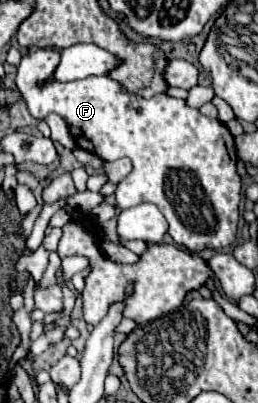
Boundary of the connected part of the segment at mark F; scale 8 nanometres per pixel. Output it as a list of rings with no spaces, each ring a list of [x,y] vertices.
[[[35,49],[23,55],[17,67],[17,89],[21,91],[29,113],[35,119],[45,119],[49,113],[57,113],[69,127],[77,145],[103,161],[115,161],[129,157],[133,171],[117,185],[115,199],[119,207],[133,207],[139,203],[153,203],[159,207],[169,223],[169,235],[173,241],[189,253],[201,253],[205,249],[219,251],[235,241],[237,221],[239,221],[239,201],[241,201],[241,177],[237,175],[235,163],[235,141],[229,129],[219,121],[193,109],[185,99],[173,99],[165,93],[153,99],[143,99],[129,93],[121,83],[111,77],[89,77],[83,81],[61,83],[53,79],[59,65],[61,53],[57,49]]]

